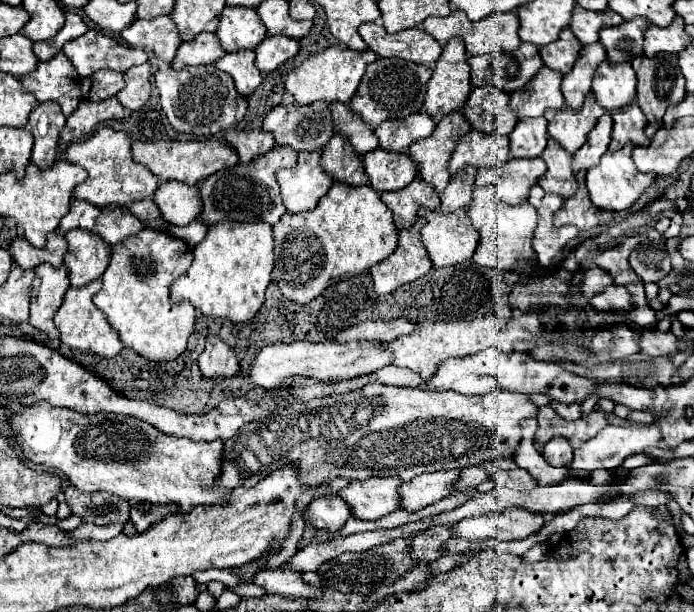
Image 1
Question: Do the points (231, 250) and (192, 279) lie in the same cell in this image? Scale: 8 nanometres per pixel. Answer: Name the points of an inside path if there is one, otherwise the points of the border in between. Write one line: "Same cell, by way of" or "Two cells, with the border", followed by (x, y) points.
Same cell, by way of (205, 280)

